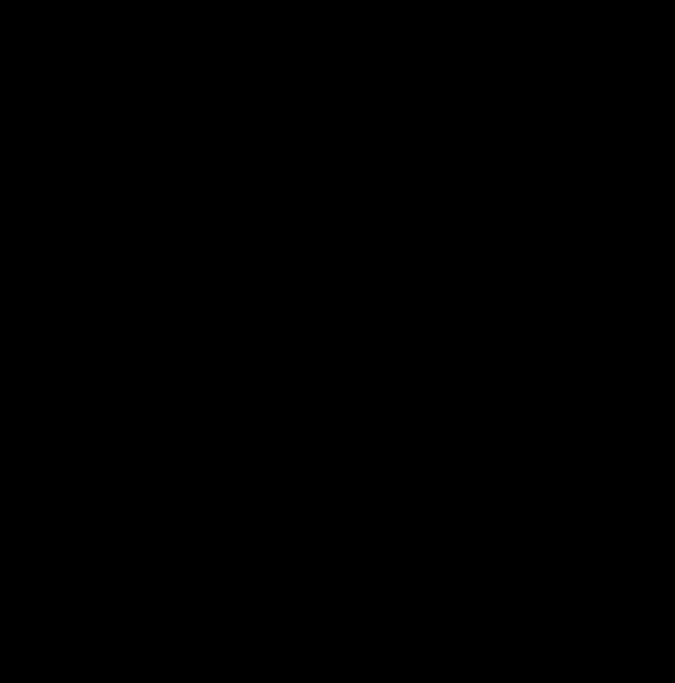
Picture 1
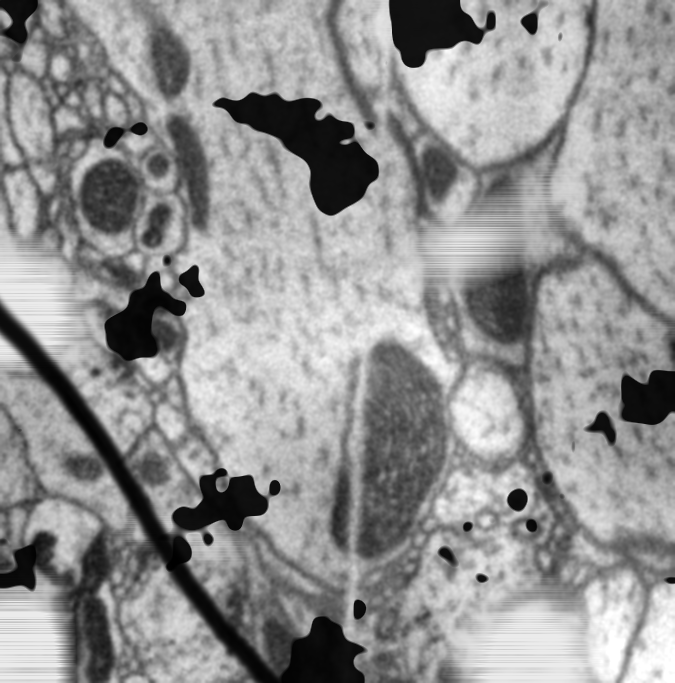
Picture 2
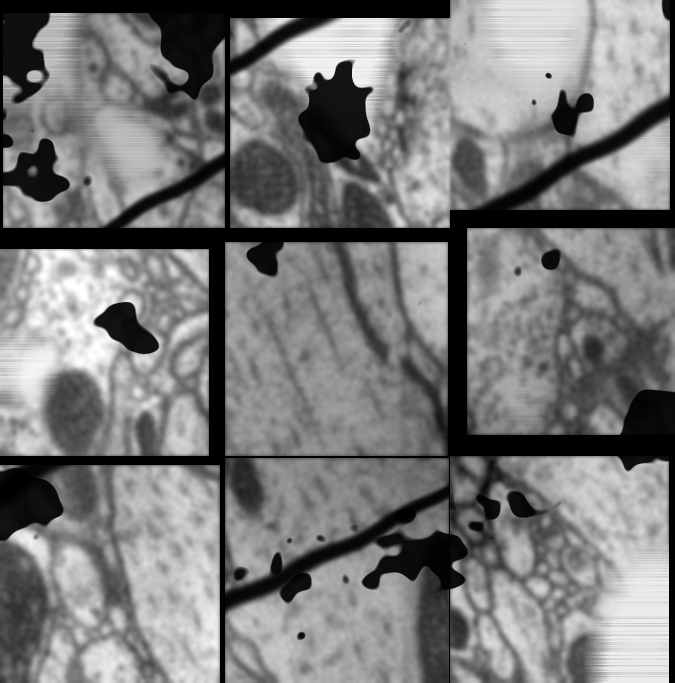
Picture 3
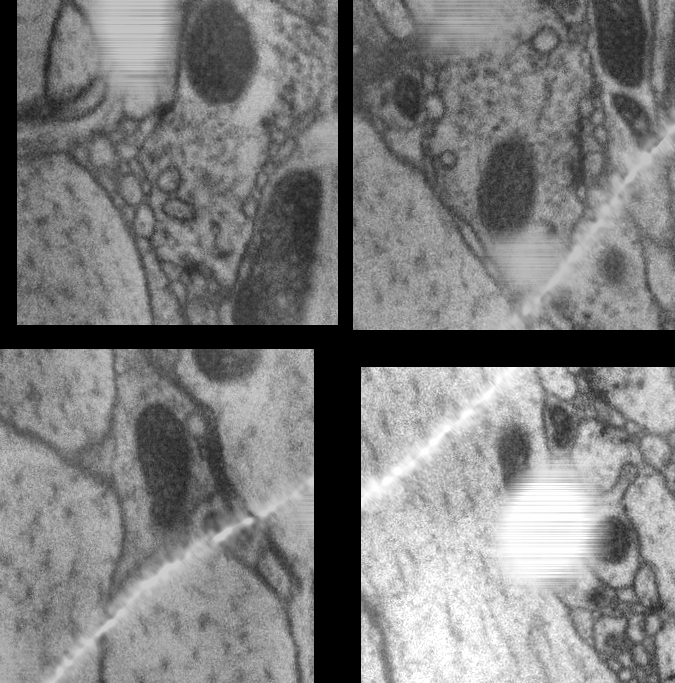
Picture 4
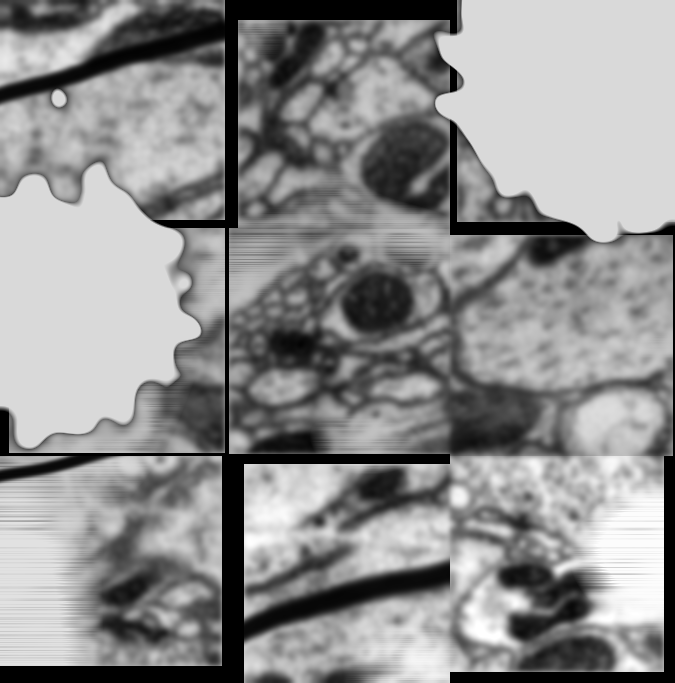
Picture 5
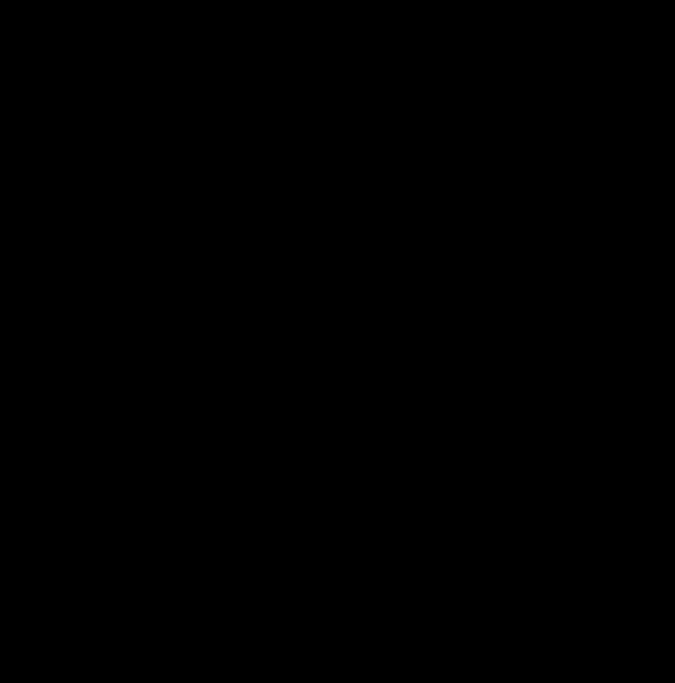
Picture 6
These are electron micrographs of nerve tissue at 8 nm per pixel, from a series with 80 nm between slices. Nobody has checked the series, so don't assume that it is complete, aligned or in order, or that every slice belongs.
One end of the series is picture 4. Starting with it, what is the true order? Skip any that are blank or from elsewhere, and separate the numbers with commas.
4, 3, 2, 5

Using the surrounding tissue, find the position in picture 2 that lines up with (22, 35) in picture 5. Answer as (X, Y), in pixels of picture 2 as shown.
(410, 268)

